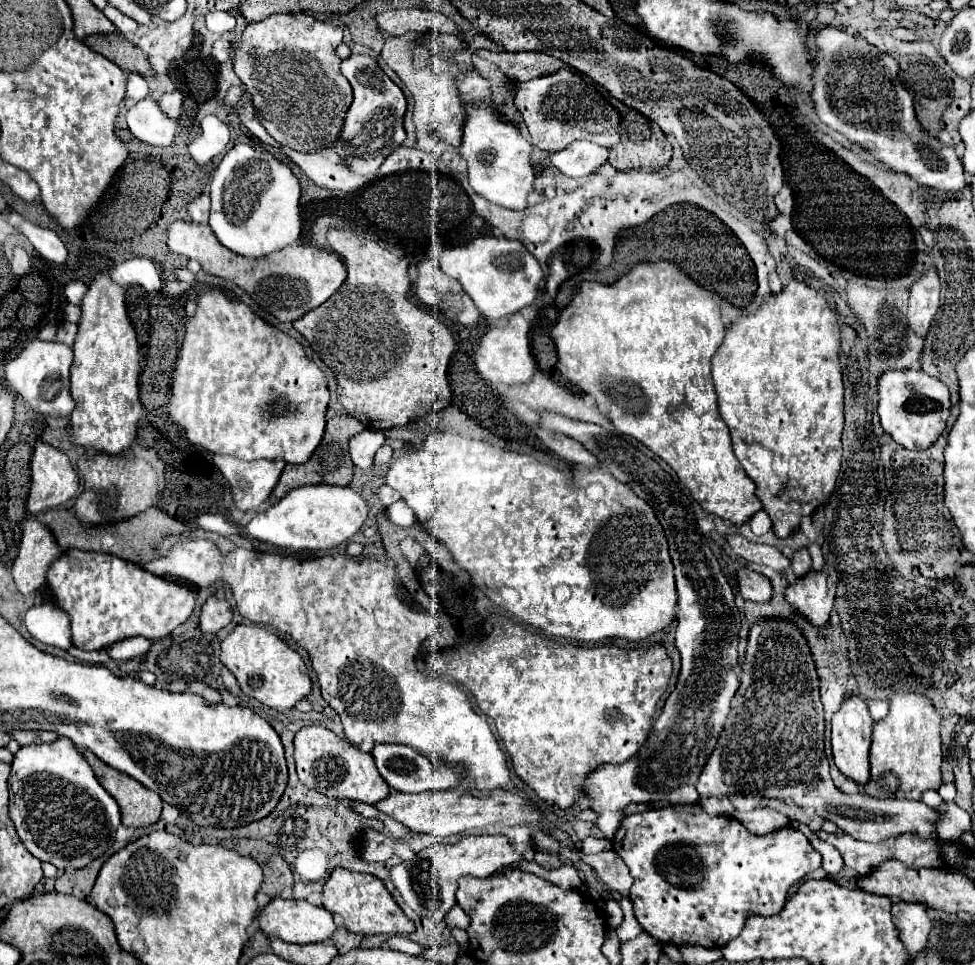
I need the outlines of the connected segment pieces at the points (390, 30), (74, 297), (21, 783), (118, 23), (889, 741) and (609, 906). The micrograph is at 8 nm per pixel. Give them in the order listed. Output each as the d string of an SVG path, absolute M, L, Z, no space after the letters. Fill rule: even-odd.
M391 9L391 11L383 11L375 15L375 23L377 27L393 37L401 37L409 31L431 31L431 23L429 23L429 11L421 11L421 9Z
M73 281L73 283L69 283L69 285L65 287L65 295L67 295L69 303L73 303L73 305L79 305L79 303L81 303L85 291L87 291L87 285L81 283L81 281Z
M65 737L49 745L25 745L13 757L13 769L9 777L11 799L9 813L11 821L21 837L25 849L37 857L39 861L53 863L59 871L83 869L95 857L103 855L115 843L115 831L121 825L121 813L117 801L101 787L93 769L85 761L85 757L73 747L73 743Z
M105 7L105 11L103 11L105 15L107 15L107 19L123 33L123 35L131 35L135 29L137 29L137 23L131 19L131 17L127 17L127 15L123 15L123 13L119 13L117 9L113 9L113 7Z
M895 693L889 701L887 717L873 723L871 781L863 791L879 799L919 799L923 791L939 789L943 761L939 721L941 715L925 695Z
M607 901L605 903L605 915L607 915L607 925L611 929L619 929L619 925L623 923L623 911L621 911L617 901Z

